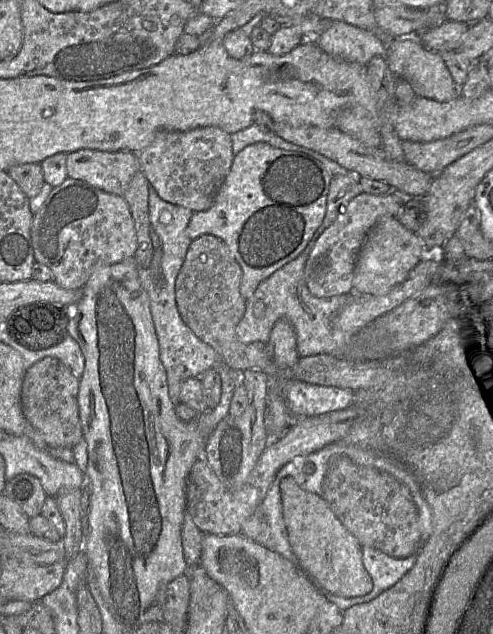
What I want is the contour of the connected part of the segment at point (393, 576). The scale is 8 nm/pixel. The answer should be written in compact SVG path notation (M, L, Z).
M362 546L362 562L371 576L372 579L372 589L361 596L355 596L355 597L342 597L335 595L324 588L322 588L316 580L311 579L306 573L305 575L310 579L310 581L314 584L314 586L332 603L334 603L341 611L346 610L347 608L360 604L363 602L367 602L378 596L381 592L384 590L392 587L394 584L396 584L415 564L417 559L418 551L403 558L393 557L381 550L368 547L368 546Z

